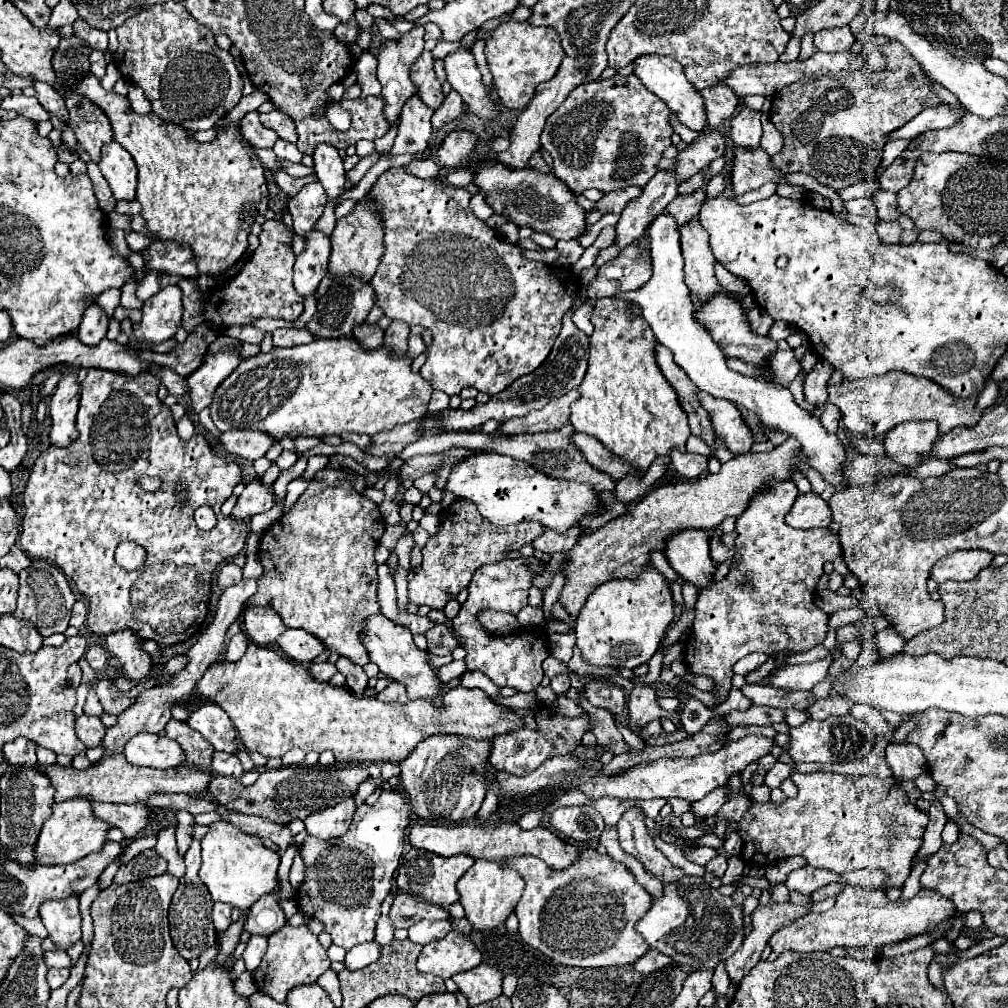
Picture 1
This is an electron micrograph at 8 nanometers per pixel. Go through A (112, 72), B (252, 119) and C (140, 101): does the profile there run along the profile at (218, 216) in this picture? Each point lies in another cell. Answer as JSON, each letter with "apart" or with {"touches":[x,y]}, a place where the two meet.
{"A":{"touches":[102,86]},"B":{"touches":[243,136]},"C":{"touches":[134,110]}}

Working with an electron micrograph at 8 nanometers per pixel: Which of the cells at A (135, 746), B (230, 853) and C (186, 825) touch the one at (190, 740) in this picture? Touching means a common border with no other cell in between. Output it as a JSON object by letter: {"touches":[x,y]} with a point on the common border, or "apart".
{"A":{"touches":[179,745]},"B":"apart","C":"apart"}

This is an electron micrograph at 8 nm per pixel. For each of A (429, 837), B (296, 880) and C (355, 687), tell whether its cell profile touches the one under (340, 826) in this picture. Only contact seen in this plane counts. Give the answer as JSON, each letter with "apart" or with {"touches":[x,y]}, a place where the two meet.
{"A":"apart","B":"apart","C":"apart"}

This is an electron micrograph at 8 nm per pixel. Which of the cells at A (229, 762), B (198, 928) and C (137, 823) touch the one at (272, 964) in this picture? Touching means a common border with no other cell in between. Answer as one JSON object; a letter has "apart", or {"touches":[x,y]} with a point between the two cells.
{"A":"apart","B":"apart","C":"apart"}

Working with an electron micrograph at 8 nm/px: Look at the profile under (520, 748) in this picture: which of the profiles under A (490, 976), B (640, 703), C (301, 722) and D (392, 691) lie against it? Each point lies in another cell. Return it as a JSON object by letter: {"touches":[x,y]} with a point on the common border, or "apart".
{"A":"apart","B":"apart","C":{"touches":[512,729]},"D":"apart"}

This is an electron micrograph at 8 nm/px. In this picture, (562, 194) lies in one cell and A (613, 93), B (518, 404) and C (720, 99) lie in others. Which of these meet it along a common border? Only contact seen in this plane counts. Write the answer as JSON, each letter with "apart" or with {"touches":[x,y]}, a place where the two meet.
{"A":{"touches":[564,182]},"B":"apart","C":"apart"}

